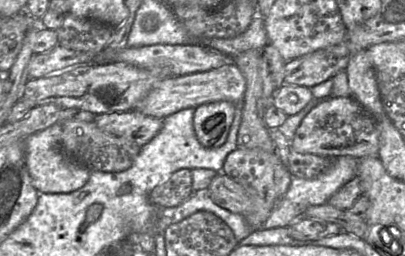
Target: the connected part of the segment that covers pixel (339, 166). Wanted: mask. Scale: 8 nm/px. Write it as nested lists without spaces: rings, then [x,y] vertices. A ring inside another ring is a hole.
[[[339,156],[331,159],[330,166],[312,179],[292,177],[290,186],[285,195],[277,202],[268,219],[260,229],[267,230],[276,227],[287,227],[293,221],[304,215],[309,206],[324,205],[344,184],[357,174],[359,159]]]

